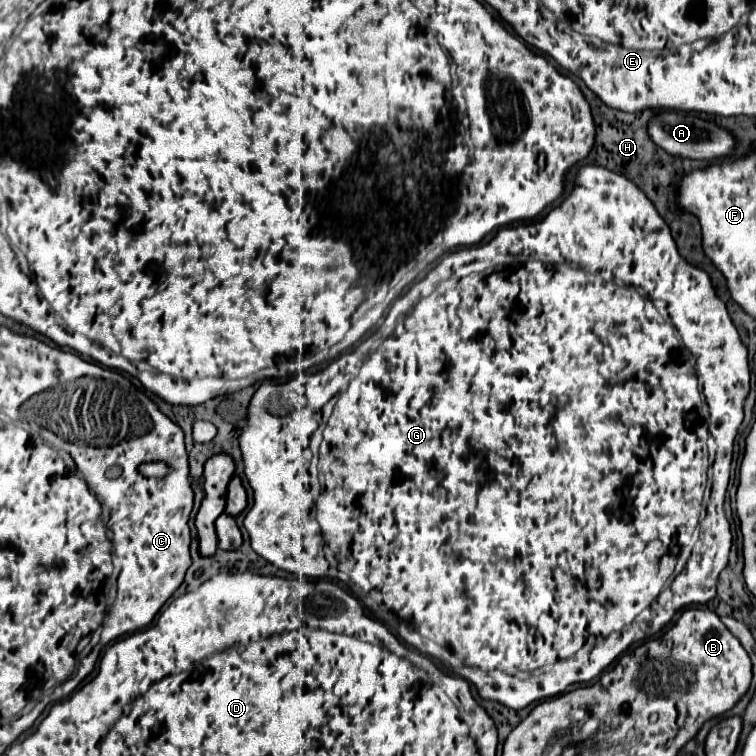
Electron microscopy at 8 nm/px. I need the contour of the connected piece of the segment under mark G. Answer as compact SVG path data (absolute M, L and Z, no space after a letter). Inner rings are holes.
M580 166L578 172L576 172L576 176L574 176L574 186L572 186L570 194L562 200L560 206L552 208L544 220L536 220L536 222L528 222L528 224L518 224L518 226L504 226L500 228L500 232L497 232L490 242L468 249L464 248L444 256L438 266L428 272L424 280L416 282L410 290L407 290L398 300L393 302L380 329L367 340L362 341L358 345L358 348L354 348L349 354L342 354L340 358L336 358L334 362L330 362L326 368L322 368L318 372L300 373L296 375L296 378L292 378L292 380L288 380L284 384L262 382L258 386L258 390L254 392L254 396L250 400L250 406L248 406L246 426L244 426L242 434L238 436L240 452L242 452L242 460L244 460L244 474L246 474L250 486L254 490L254 504L248 510L246 518L244 518L244 526L246 526L248 534L250 534L252 548L254 548L254 552L258 556L262 556L272 566L276 566L276 568L298 577L334 578L332 576L332 556L330 556L330 552L332 552L334 560L336 560L336 570L340 574L348 576L348 580L352 582L354 590L358 592L356 596L366 604L368 612L376 620L380 620L390 630L394 630L407 645L414 646L420 653L432 657L445 666L445 668L452 670L454 674L456 672L464 680L472 682L476 686L476 690L478 690L478 694L480 694L482 700L498 702L498 704L502 704L502 706L506 706L510 710L522 710L530 702L562 694L572 684L582 684L582 682L594 680L604 668L608 668L632 644L658 634L672 620L672 616L682 606L704 604L704 602L708 602L708 600L712 600L716 596L718 574L726 568L728 554L730 554L730 548L732 548L730 522L728 522L728 518L724 514L724 496L726 496L726 488L728 488L728 480L730 480L732 446L734 446L734 438L736 438L738 426L742 424L742 418L744 418L744 408L742 406L744 406L744 400L748 396L748 390L750 390L748 350L744 348L744 344L742 344L742 340L738 336L738 330L736 330L736 326L732 324L732 320L728 316L728 310L726 310L724 302L716 296L708 274L704 270L688 264L678 254L676 244L674 244L674 240L670 236L668 224L660 218L660 214L656 212L656 208L652 206L652 202L646 198L646 194L640 188L636 188L636 184L632 184L628 178L624 178L624 176L616 174L616 172L610 172L608 168L602 168L602 166ZM650 298L666 302L666 312L668 312L668 320L670 322L654 308L654 304L650 302ZM700 391L704 396L704 406L708 406L708 414L700 412L700 408L702 408L702 394L700 394ZM322 407L331 407L332 416L330 416L328 422L320 421L324 419ZM710 468L712 468L710 498L708 498L708 502L704 502L704 492L706 492L708 470ZM696 526L698 526L698 542L694 544L692 554L690 554L684 570L672 580L670 586L666 586L668 578L672 576L672 572L676 568L678 552L682 550L682 546L678 548L676 544L684 542L684 546L686 546L688 538L692 538L692 532L696 530ZM498 672L508 674L510 678L494 678Z

